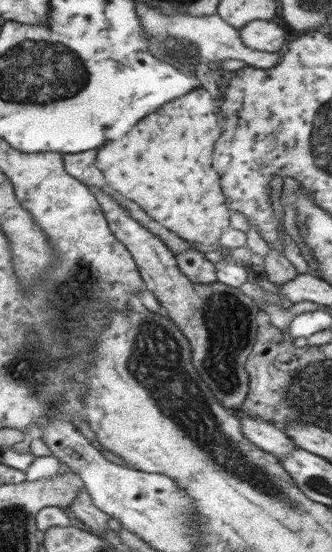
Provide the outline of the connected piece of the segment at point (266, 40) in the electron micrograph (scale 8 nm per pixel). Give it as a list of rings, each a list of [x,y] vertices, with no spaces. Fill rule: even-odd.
[[[256,20],[239,29],[242,43],[256,51],[268,53],[280,52],[286,41],[286,31],[283,24],[276,24],[272,20]]]

